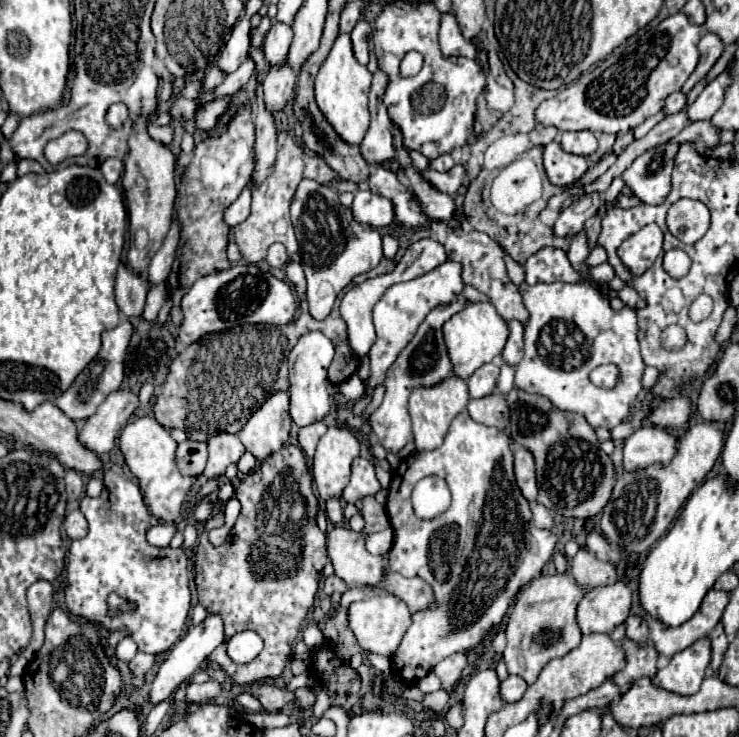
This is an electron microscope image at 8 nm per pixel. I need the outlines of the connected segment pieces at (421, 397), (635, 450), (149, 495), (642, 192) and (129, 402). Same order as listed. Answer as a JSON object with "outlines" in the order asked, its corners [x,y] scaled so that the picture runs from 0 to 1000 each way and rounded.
{"outlines":[[[[609,509],[604,517],[595,517],[593,522],[582,525],[566,525],[555,536],[555,566],[558,566],[558,582],[560,582],[560,601],[563,609],[590,609],[598,604],[601,590],[612,574],[612,569],[628,558],[633,547],[633,522],[628,514]]],[[[871,577],[844,598],[844,636],[871,636],[885,628],[904,628],[915,609],[915,593],[896,579]]],[[[189,566],[179,574],[173,574],[162,585],[162,612],[171,623],[171,631],[176,634],[179,645],[187,647],[189,661],[198,669],[198,680],[200,680],[206,699],[211,699],[222,707],[235,707],[244,699],[249,677],[257,669],[263,647],[244,645],[238,626],[235,626],[238,598],[230,593],[230,588],[208,566]]],[[[901,194],[869,208],[844,235],[847,254],[874,278],[893,278],[907,262],[907,235],[917,197]]],[[[160,528],[149,533],[143,544],[130,555],[130,560],[116,569],[108,585],[108,598],[133,617],[146,615],[154,607],[160,585],[171,577],[184,552],[187,539],[176,528]]]]}

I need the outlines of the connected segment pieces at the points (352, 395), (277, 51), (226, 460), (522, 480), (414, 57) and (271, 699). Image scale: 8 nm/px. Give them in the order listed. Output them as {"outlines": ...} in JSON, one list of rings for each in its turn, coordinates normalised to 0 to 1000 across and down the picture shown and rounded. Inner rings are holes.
{"outlines":[[[[482,506],[474,514],[468,514],[457,528],[474,544],[482,544],[482,541],[487,541],[493,536],[493,520],[490,520],[490,514]]],[[[371,31],[365,37],[365,42],[360,45],[357,50],[357,61],[355,61],[355,69],[360,75],[360,83],[365,88],[376,88],[387,80],[387,72],[390,72],[390,64],[395,58],[395,37],[387,34],[387,31]]],[[[295,588],[281,596],[281,628],[276,645],[281,650],[300,647],[311,628],[319,628],[330,615],[330,604],[325,601],[322,590],[314,588]]],[[[701,607],[696,615],[696,639],[698,639],[698,655],[706,666],[706,672],[714,680],[725,677],[728,661],[725,661],[725,647],[723,647],[723,620],[714,609]]],[[[553,71],[548,75],[541,88],[544,104],[555,104],[567,99],[572,88],[572,77],[566,71]]],[[[352,929],[349,951],[355,954],[357,965],[371,967],[371,965],[382,965],[382,959],[387,957],[387,943],[371,929]]]]}

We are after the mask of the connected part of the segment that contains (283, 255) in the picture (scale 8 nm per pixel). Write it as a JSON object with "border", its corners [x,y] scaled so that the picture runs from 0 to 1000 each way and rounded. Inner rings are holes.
{"border":[[[371,330],[371,332],[365,332],[363,346],[360,346],[360,354],[363,354],[368,362],[382,362],[382,360],[387,360],[387,354],[390,354],[387,335],[384,335],[382,330]]]}

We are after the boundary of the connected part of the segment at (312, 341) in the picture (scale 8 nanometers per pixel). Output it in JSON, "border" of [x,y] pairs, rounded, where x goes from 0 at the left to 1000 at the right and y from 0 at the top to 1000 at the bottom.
{"border":[[[414,452],[406,457],[406,463],[398,468],[398,474],[390,482],[390,495],[392,495],[392,566],[403,579],[417,579],[422,574],[436,571],[447,552],[449,552],[449,539],[444,533],[444,498],[452,484],[452,468],[444,457],[436,452]]]}

